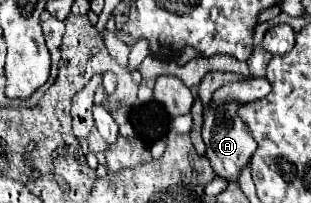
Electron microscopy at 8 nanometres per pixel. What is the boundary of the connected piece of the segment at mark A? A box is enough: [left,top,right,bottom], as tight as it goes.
[202,103,256,181]

